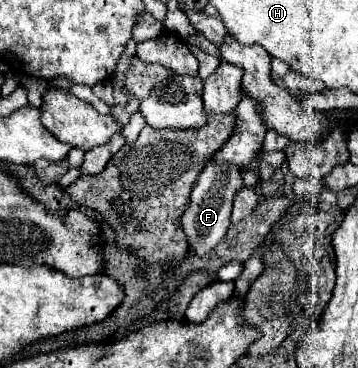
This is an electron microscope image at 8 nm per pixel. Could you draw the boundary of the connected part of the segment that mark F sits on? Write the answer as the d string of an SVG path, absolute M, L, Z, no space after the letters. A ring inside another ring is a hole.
M209 159L209 163L205 163L203 171L199 173L195 187L191 191L191 203L181 217L181 225L189 239L189 249L199 257L207 255L227 233L235 193L243 189L241 175L243 171L237 171L237 167L221 167L221 163L213 163L213 159Z

